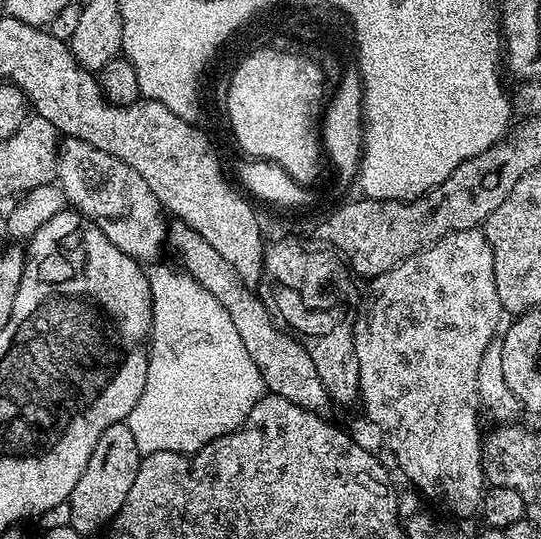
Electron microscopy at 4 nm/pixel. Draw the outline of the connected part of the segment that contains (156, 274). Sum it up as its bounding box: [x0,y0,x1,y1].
[127,267,267,456]

